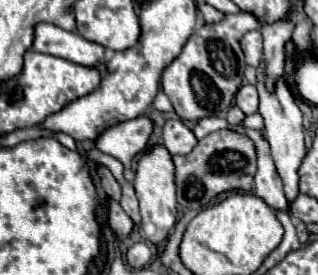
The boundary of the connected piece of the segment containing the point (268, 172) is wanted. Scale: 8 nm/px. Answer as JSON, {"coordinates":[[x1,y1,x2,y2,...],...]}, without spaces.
{"coordinates":[[246,130,244,134,248,134,254,140,256,150,258,150,258,172,254,176,254,190,252,192,258,198,262,198,270,208,288,212,288,200,282,190,282,180,278,178,278,172,276,172,274,162,270,158,270,148,268,148,266,138,258,130]]}

